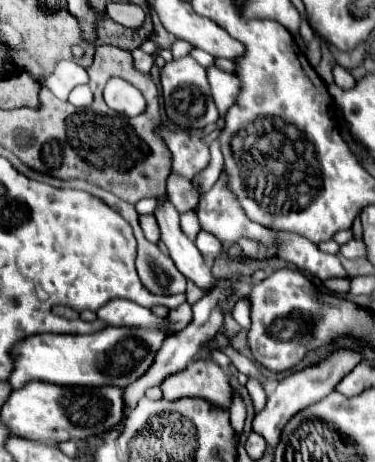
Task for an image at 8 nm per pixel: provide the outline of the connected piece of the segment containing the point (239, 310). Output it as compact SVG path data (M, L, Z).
M241 298L241 300L237 300L237 304L233 306L233 320L241 326L241 328L249 328L251 326L251 302L249 302L249 298Z

